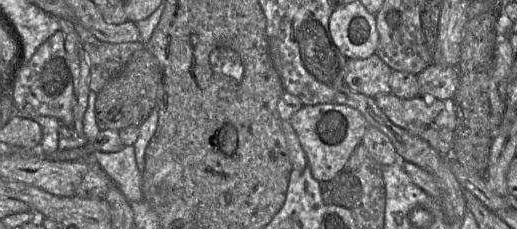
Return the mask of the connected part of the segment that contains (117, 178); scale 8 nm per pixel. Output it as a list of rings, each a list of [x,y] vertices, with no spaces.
[[[133,146],[105,153],[95,151],[94,159],[130,203],[143,200],[142,173],[137,167]]]

